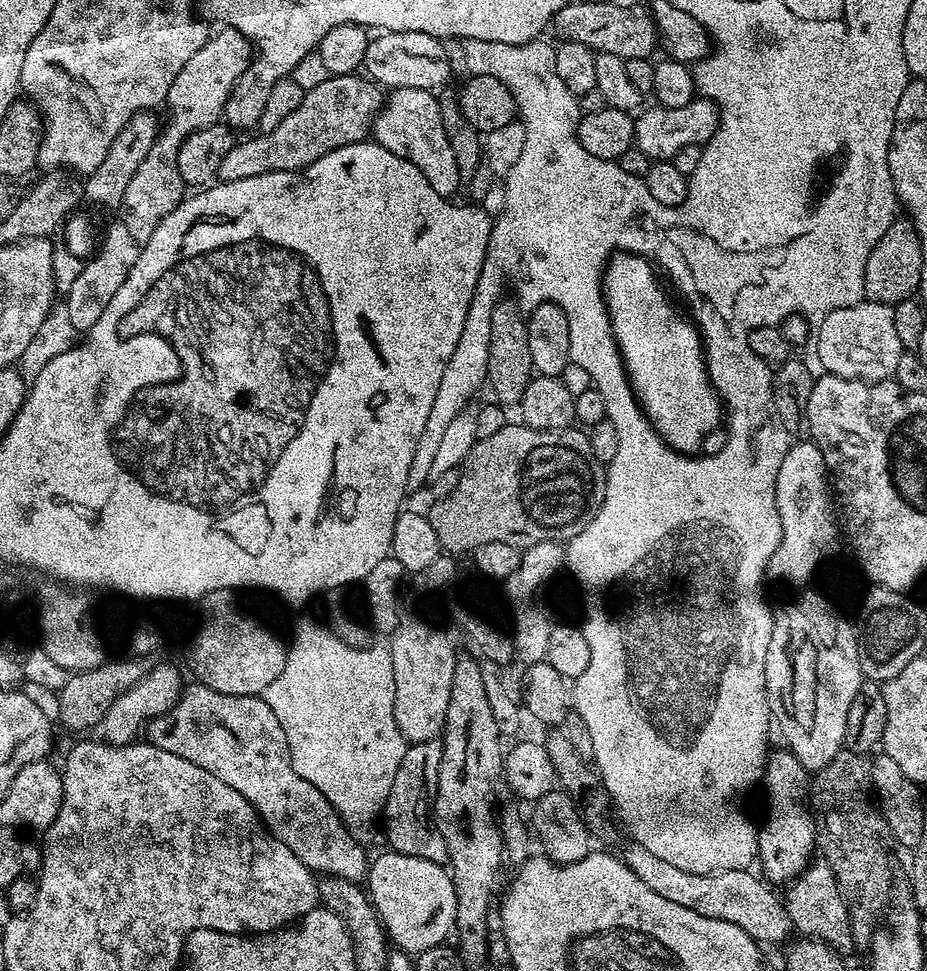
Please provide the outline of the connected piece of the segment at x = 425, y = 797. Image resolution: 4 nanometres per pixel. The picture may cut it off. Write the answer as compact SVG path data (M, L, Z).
M439 739L409 744L398 774L394 774L394 786L384 803L382 828L388 831L387 847L393 852L424 858L426 862L447 865L446 838L434 819L433 800L438 786L438 770L442 766L443 743Z

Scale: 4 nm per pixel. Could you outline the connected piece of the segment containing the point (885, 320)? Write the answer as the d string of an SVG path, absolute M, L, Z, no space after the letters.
M861 302L834 310L819 321L814 332L816 356L825 373L841 376L847 380L891 380L898 370L898 358L906 349L898 342L898 333L894 326L893 305L869 304Z

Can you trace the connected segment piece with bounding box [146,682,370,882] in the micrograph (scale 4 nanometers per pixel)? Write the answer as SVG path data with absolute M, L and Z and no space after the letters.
M199 682L193 685L193 688L188 686L183 689L180 700L169 712L148 721L147 743L170 750L170 754L178 754L178 758L186 758L186 762L194 762L194 766L202 766L202 770L210 770L214 778L222 778L226 786L238 790L238 794L242 794L246 802L254 806L264 821L264 827L279 838L312 873L337 876L353 882L363 881L370 863L370 856L364 853L365 845L356 839L356 833L345 826L322 792L316 786L310 786L310 782L306 782L306 778L294 770L286 730L282 730L282 722L278 722L278 717L274 710L270 710L263 695L235 696L219 693Z

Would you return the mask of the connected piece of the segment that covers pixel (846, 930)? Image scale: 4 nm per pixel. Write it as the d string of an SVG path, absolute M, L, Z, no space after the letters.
M823 858L813 859L805 872L787 885L786 891L788 893L783 893L782 896L784 908L793 929L801 937L821 940L841 954L848 954L854 948L849 903L844 891L840 889L840 883L834 878L830 866Z

